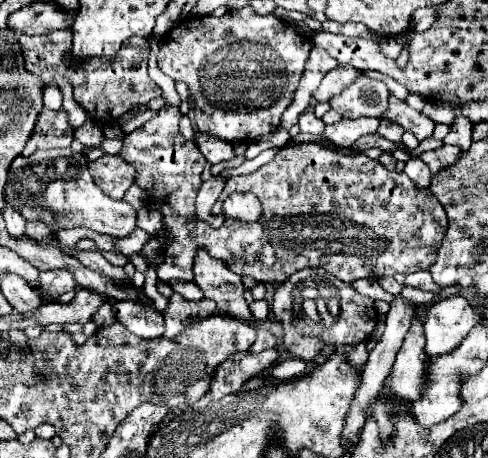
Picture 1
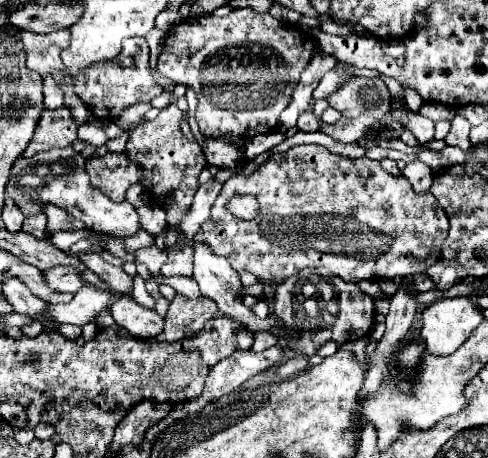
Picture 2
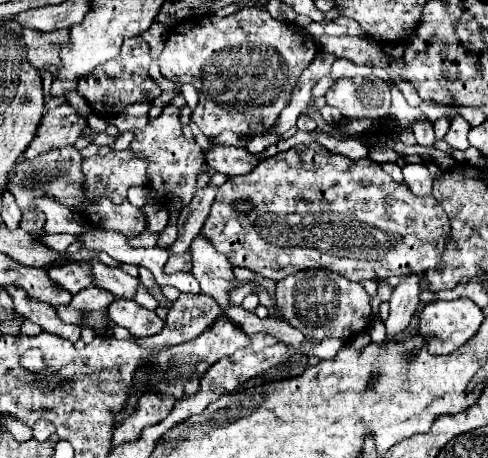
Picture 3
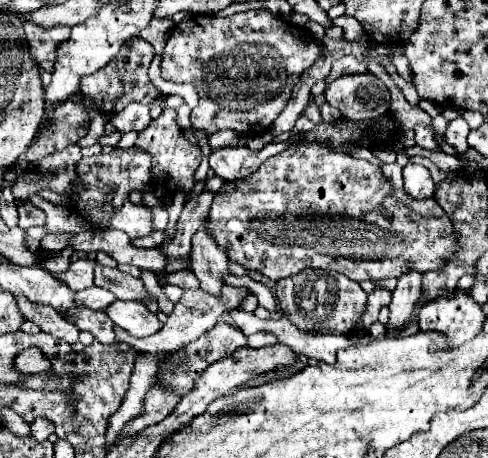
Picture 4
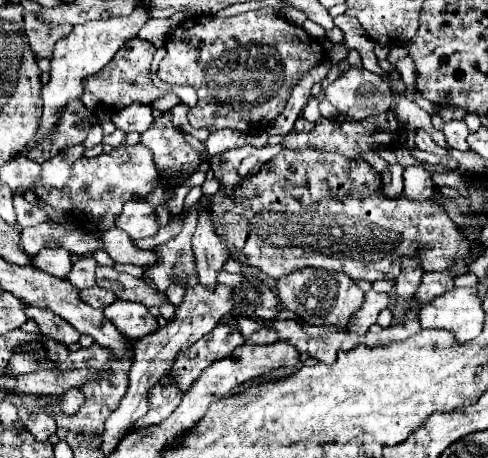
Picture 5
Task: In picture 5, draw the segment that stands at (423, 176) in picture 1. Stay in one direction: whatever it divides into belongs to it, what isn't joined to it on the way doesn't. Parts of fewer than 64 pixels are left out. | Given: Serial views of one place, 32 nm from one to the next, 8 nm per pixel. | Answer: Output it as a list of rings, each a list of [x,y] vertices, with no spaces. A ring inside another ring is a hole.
[[[408,166],[404,168],[404,194],[410,200],[428,200],[434,194],[434,182],[426,168]]]

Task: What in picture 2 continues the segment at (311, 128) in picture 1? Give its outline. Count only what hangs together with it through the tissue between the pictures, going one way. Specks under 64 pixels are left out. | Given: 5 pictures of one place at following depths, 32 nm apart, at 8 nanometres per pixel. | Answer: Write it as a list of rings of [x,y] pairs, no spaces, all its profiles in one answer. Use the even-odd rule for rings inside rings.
[[[312,110],[302,112],[300,118],[298,118],[298,128],[300,128],[302,132],[320,132],[320,124],[322,124],[320,118],[314,116]]]

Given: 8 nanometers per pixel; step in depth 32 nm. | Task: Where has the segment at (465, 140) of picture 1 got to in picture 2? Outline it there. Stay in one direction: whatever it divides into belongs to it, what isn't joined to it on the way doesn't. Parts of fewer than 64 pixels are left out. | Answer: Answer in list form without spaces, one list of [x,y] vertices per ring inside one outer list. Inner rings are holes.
[[[456,116],[452,120],[452,128],[450,128],[448,136],[444,138],[444,142],[450,144],[450,146],[458,146],[458,148],[462,148],[466,152],[472,146],[468,134],[470,134],[470,122],[466,118],[462,118],[462,116]]]

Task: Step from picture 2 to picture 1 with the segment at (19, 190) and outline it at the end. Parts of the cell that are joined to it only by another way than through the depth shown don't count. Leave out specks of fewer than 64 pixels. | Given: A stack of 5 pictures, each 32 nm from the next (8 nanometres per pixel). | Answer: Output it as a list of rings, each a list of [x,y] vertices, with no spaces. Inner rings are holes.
[[[70,148],[62,150],[36,150],[32,156],[16,156],[10,164],[8,184],[4,188],[6,204],[10,204],[16,212],[20,212],[26,220],[42,218],[50,230],[56,234],[64,228],[90,228],[100,234],[110,234],[114,238],[128,236],[136,228],[136,212],[124,200],[114,200],[106,196],[100,188],[96,188],[84,154],[76,154]],[[26,178],[36,178],[34,196],[22,196],[20,184]],[[58,214],[60,218],[54,220],[52,216]]]

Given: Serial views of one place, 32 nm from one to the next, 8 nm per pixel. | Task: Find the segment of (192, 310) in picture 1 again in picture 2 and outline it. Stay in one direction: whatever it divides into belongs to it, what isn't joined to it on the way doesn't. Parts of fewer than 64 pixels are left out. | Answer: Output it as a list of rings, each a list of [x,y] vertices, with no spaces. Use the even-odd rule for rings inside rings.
[[[176,294],[174,300],[170,302],[170,308],[164,318],[166,328],[154,340],[156,342],[160,342],[160,340],[176,342],[176,340],[196,332],[196,328],[202,328],[204,320],[210,320],[216,314],[218,314],[218,308],[216,308],[216,304],[212,304],[212,300],[208,300],[204,296],[186,298],[182,294]]]

